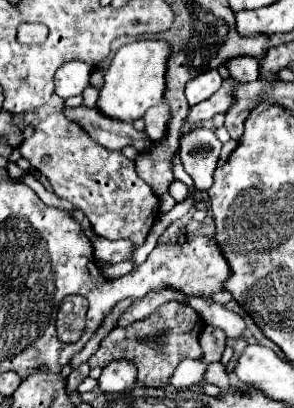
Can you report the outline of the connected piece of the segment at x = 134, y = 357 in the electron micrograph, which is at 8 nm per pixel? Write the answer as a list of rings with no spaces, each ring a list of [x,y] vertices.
[[[166,303],[158,307],[146,319],[132,323],[130,327],[122,329],[118,341],[114,341],[110,349],[110,333],[102,339],[98,353],[88,359],[90,367],[106,367],[114,359],[128,359],[138,369],[138,385],[144,387],[164,387],[172,377],[174,369],[184,359],[200,359],[202,351],[198,345],[198,335],[204,329],[204,319],[188,305],[180,303]]]

